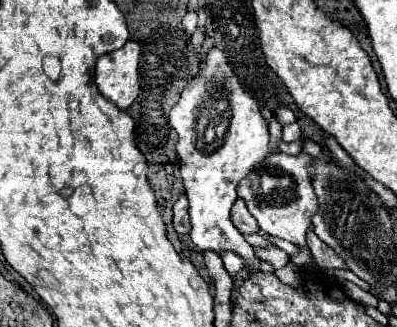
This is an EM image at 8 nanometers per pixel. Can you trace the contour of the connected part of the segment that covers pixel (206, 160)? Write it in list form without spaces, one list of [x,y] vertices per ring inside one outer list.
[[[214,46],[208,50],[204,62],[200,64],[200,70],[188,80],[188,84],[184,86],[180,100],[176,102],[176,106],[170,110],[168,114],[170,126],[178,132],[178,144],[176,144],[176,154],[178,154],[178,164],[180,164],[180,174],[184,180],[184,190],[190,202],[190,218],[192,218],[192,230],[190,230],[190,238],[192,242],[200,248],[200,250],[214,250],[214,252],[222,252],[222,250],[234,250],[238,252],[246,262],[250,262],[252,266],[248,266],[250,270],[254,270],[254,264],[260,264],[260,260],[256,258],[252,246],[244,240],[244,236],[236,230],[236,226],[230,220],[230,208],[236,202],[236,184],[248,176],[248,172],[252,172],[252,164],[258,164],[268,152],[268,140],[270,140],[270,132],[268,132],[268,124],[260,114],[258,102],[242,88],[238,76],[234,74],[232,66],[228,64],[224,52]]]

